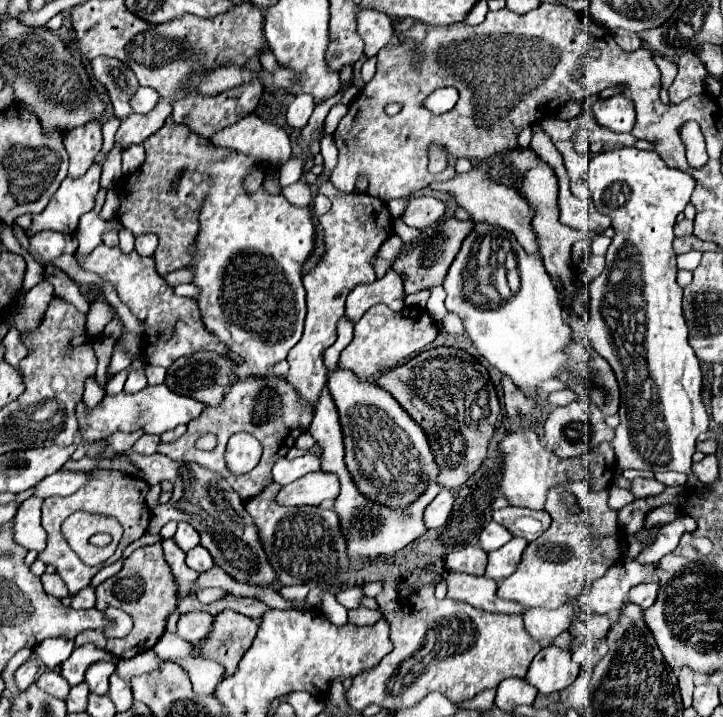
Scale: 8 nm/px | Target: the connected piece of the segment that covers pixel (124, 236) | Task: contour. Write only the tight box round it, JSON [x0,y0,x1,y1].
[118,228,134,254]

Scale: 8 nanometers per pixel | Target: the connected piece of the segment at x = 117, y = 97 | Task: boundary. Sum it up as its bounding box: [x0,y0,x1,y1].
[90,56,138,118]

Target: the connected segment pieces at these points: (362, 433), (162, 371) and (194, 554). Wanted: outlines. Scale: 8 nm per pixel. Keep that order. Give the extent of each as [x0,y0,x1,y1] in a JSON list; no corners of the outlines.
[[326,366,438,508],[146,366,166,384],[186,544,214,572]]

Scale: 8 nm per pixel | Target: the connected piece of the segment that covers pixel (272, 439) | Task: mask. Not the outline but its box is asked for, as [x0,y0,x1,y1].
[158,374,312,500]

